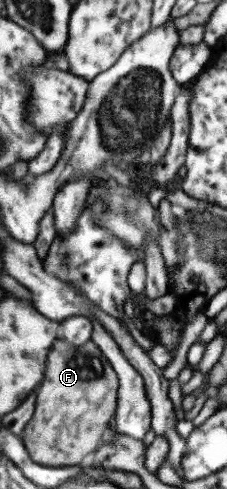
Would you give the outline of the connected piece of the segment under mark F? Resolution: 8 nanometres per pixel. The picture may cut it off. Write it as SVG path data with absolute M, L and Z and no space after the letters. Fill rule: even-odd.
M59 337L53 344L47 361L47 377L39 389L39 401L31 425L27 425L23 435L24 445L32 461L45 467L65 468L79 465L89 453L99 451L103 441L113 433L114 419L118 410L120 377L109 358L93 341L77 347L65 338Z

